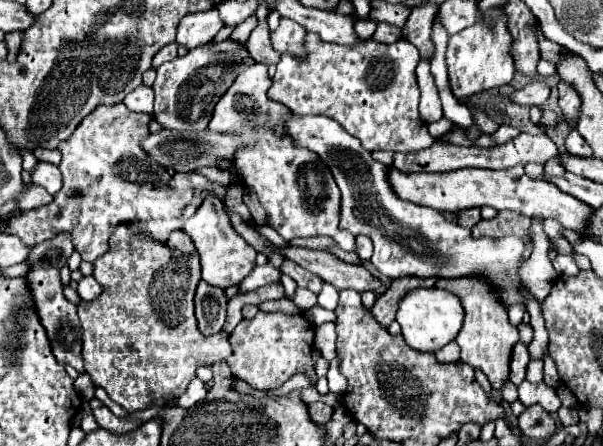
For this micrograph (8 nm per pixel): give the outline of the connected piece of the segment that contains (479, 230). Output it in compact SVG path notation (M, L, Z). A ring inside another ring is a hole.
M502 210L499 211L498 215L492 220L480 219L480 221L472 227L472 237L474 237L474 239L478 239L478 237L498 239L498 237L510 237L510 235L520 237L520 239L524 241L524 245L526 245L524 255L522 255L522 261L528 261L528 259L530 259L530 253L532 253L530 226L530 218L518 215L518 213L512 211Z

